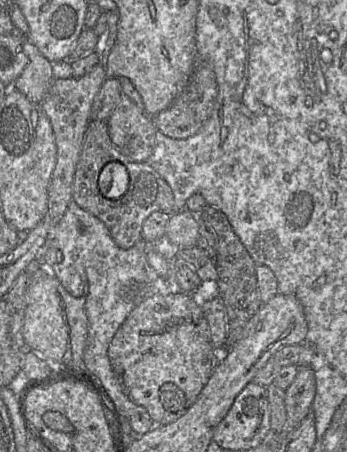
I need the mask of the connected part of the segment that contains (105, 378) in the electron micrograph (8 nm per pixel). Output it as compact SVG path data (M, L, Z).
M72 200L59 223L48 234L47 246L61 254L61 261L53 265L43 264L44 268L51 270L69 294L84 299L88 337L83 353L83 368L98 379L121 416L148 413L144 407L133 403L125 393L110 363L108 347L116 331L135 307L120 298L121 286L130 280L151 283L158 279L146 259L149 244L141 239L129 249L118 247L105 224Z

